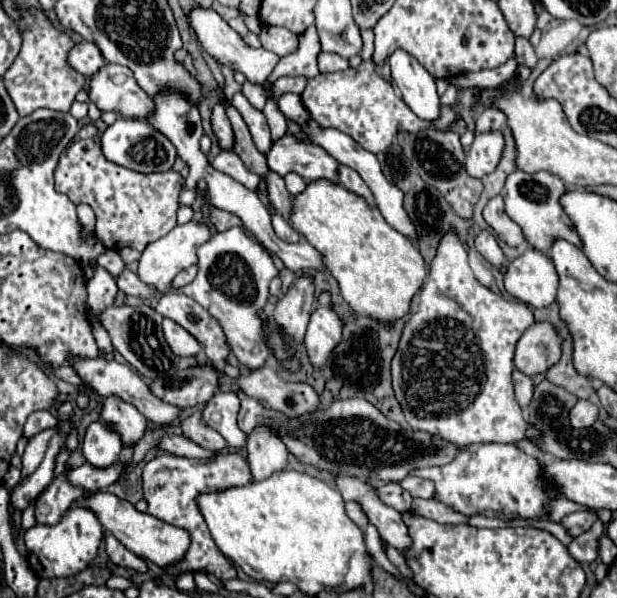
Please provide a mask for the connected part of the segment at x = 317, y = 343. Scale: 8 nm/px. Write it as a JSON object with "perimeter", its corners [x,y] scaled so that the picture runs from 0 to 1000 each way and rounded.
{"perimeter":[[[524,487],[514,497],[514,510],[504,523],[504,537],[494,557],[494,580],[511,614],[524,614],[533,590],[553,570],[553,537],[536,513],[536,490]]]}

